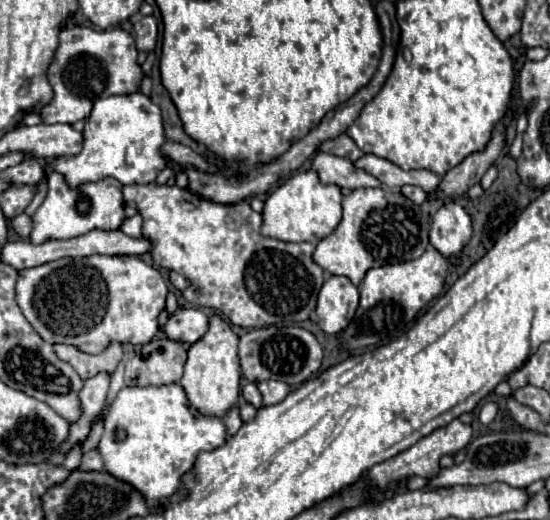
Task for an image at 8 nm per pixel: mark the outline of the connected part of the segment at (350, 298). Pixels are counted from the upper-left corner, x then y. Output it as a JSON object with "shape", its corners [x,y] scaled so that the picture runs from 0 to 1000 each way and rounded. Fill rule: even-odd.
{"shape":[[[596,531],[578,562],[575,608],[593,642],[615,642],[651,592],[651,554],[629,531]]]}

